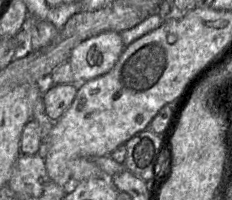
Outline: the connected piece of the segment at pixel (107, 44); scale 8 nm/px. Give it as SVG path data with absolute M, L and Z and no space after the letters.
M114 31L101 32L77 44L68 59L76 89L84 82L109 72L124 49L120 33Z

